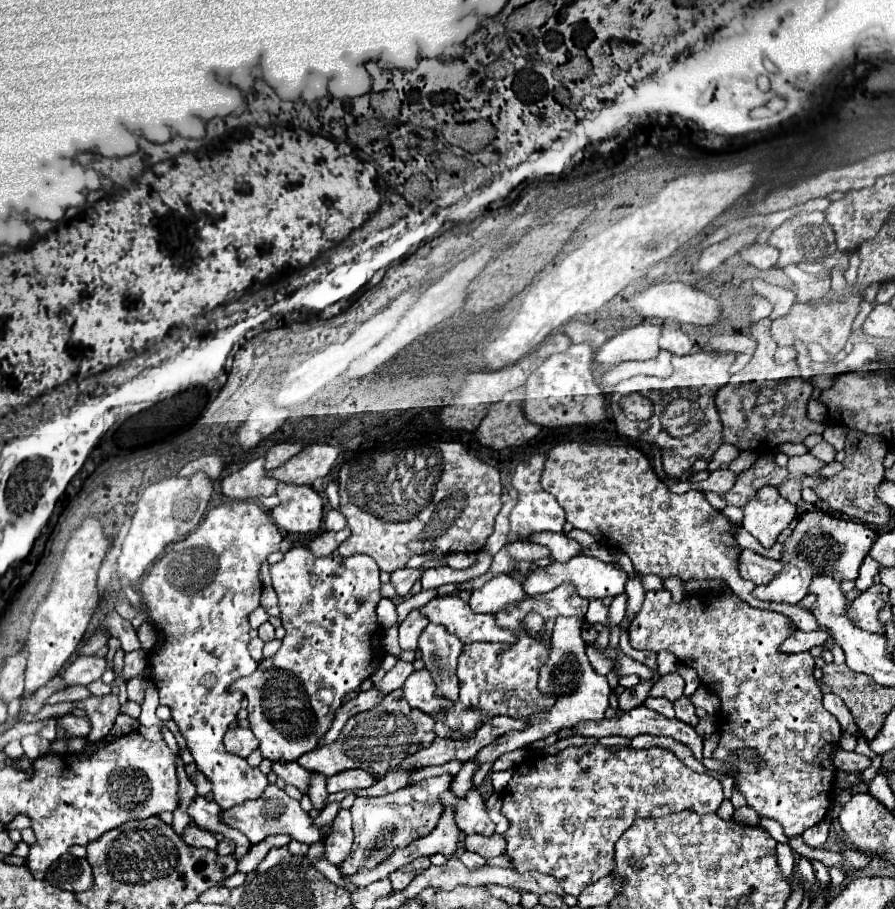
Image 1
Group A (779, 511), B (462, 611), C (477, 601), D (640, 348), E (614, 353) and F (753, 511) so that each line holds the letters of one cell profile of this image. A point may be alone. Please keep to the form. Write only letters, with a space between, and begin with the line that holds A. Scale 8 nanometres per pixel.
A F
B
C
D E

